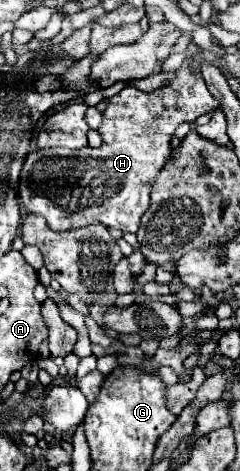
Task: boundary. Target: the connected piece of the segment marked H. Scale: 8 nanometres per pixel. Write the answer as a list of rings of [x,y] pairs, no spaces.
[[[194,41],[188,43],[186,47],[186,59],[184,63],[176,69],[176,75],[168,81],[168,85],[144,93],[134,87],[124,87],[116,97],[106,99],[106,111],[102,113],[102,125],[98,129],[102,137],[102,145],[98,149],[84,147],[78,151],[72,149],[38,149],[30,151],[22,175],[20,175],[20,201],[26,207],[28,213],[42,215],[52,231],[68,231],[68,229],[78,229],[90,223],[104,223],[112,229],[120,229],[124,233],[136,233],[140,225],[142,213],[150,207],[150,189],[166,161],[170,159],[172,147],[170,139],[176,131],[176,127],[184,121],[194,121],[200,115],[218,109],[218,99],[210,95],[206,83],[202,81],[200,71],[194,67],[194,57],[198,53],[198,47]]]

